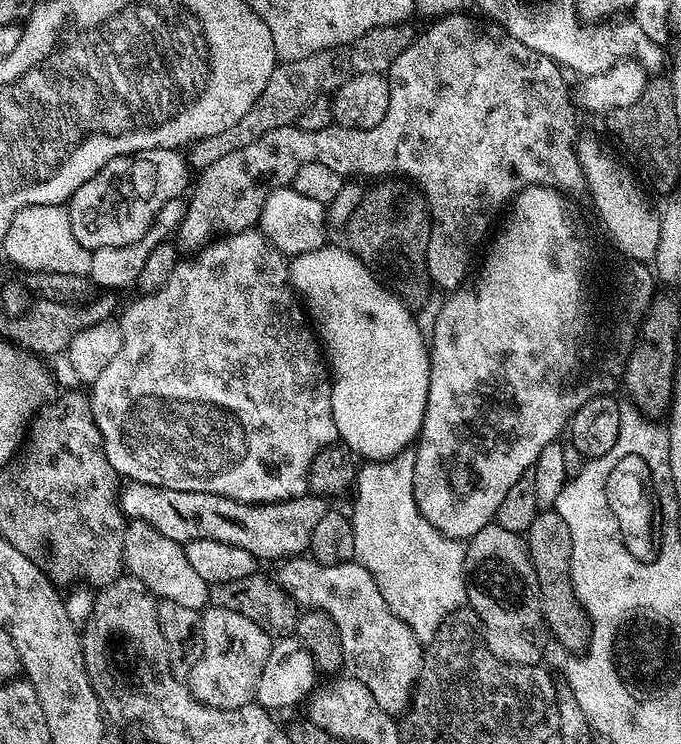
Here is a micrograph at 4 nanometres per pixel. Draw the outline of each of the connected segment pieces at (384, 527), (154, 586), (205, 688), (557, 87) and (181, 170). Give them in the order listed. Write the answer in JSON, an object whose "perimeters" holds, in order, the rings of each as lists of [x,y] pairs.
{"perimeters":[[[[405,450],[392,457],[391,460],[368,462],[356,473],[354,497],[356,505],[350,511],[352,529],[354,530],[355,559],[378,582],[378,590],[382,598],[386,598],[386,606],[406,626],[410,626],[413,634],[420,639],[421,645],[427,646],[438,634],[438,626],[456,608],[465,607],[468,599],[468,578],[464,563],[465,545],[459,540],[446,538],[418,510],[414,502],[414,462],[416,453]]],[[[134,520],[124,533],[122,564],[139,580],[152,596],[160,600],[179,602],[181,606],[203,609],[210,600],[210,585],[190,566],[190,558],[184,553],[184,545],[172,540],[146,520]]],[[[215,606],[203,609],[200,625],[204,652],[186,677],[193,699],[206,708],[222,710],[234,710],[253,703],[266,658],[270,658],[273,637],[262,630],[262,626],[250,622],[250,618],[242,618],[242,614],[234,614],[234,610]]],[[[472,14],[439,17],[435,22],[429,23],[432,25],[430,25],[421,36],[419,33],[419,35],[413,39],[412,44],[406,46],[406,50],[402,50],[402,54],[398,54],[398,58],[394,58],[394,62],[389,66],[386,73],[388,89],[390,90],[390,102],[388,103],[386,114],[382,118],[382,122],[378,122],[378,126],[374,126],[373,128],[333,126],[326,130],[302,130],[296,124],[287,124],[278,130],[270,130],[270,134],[262,134],[262,138],[250,142],[250,146],[242,146],[242,150],[230,150],[230,154],[225,154],[224,157],[218,158],[218,162],[210,162],[210,166],[199,169],[198,175],[200,175],[200,177],[198,177],[197,180],[195,177],[194,183],[190,188],[190,195],[186,200],[188,210],[184,215],[184,221],[180,224],[180,231],[177,232],[174,237],[176,248],[179,249],[181,253],[192,252],[191,254],[199,254],[217,239],[218,234],[246,232],[255,229],[257,225],[259,225],[262,206],[266,202],[270,185],[273,183],[273,181],[271,182],[272,175],[280,176],[279,183],[281,185],[291,185],[294,174],[298,174],[298,166],[302,166],[306,162],[322,162],[322,166],[330,166],[330,170],[338,170],[338,174],[345,178],[351,177],[351,172],[356,172],[359,168],[365,168],[370,175],[376,176],[375,178],[384,178],[391,173],[388,172],[391,168],[397,168],[398,171],[405,172],[405,174],[409,176],[405,176],[409,181],[422,186],[423,194],[428,199],[428,207],[431,215],[438,221],[440,261],[438,261],[437,264],[436,261],[429,263],[429,277],[431,277],[435,283],[437,280],[437,282],[444,287],[444,290],[455,290],[459,288],[461,284],[465,283],[466,277],[469,275],[468,263],[472,260],[472,251],[483,242],[484,235],[486,235],[485,240],[489,235],[488,227],[492,224],[492,216],[498,215],[497,217],[499,217],[502,209],[515,197],[520,189],[536,186],[541,182],[551,181],[548,179],[550,179],[567,160],[571,161],[573,159],[574,143],[578,138],[576,120],[572,117],[574,104],[570,99],[570,88],[568,92],[567,86],[564,85],[565,73],[562,71],[561,65],[551,60],[549,56],[545,56],[544,53],[535,52],[528,46],[524,46],[522,42],[518,42],[518,38],[511,36],[506,29],[498,27],[497,24],[491,23],[487,19],[479,19],[480,20],[475,20]]],[[[174,148],[142,150],[133,156],[119,156],[106,162],[106,166],[67,201],[74,238],[89,250],[138,242],[148,233],[162,206],[166,206],[170,198],[185,195],[190,184],[188,166],[185,153]]]]}

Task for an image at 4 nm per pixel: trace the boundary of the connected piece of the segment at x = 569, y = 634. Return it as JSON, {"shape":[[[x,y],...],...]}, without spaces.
{"shape":[[[541,510],[536,513],[534,522],[526,533],[528,553],[532,558],[532,565],[538,574],[540,586],[540,605],[544,611],[544,622],[549,633],[556,635],[556,640],[568,652],[572,654],[587,653],[592,641],[592,619],[584,609],[584,604],[578,598],[576,587],[572,581],[572,539],[570,538],[570,526],[562,522],[562,518],[554,510]]]}

